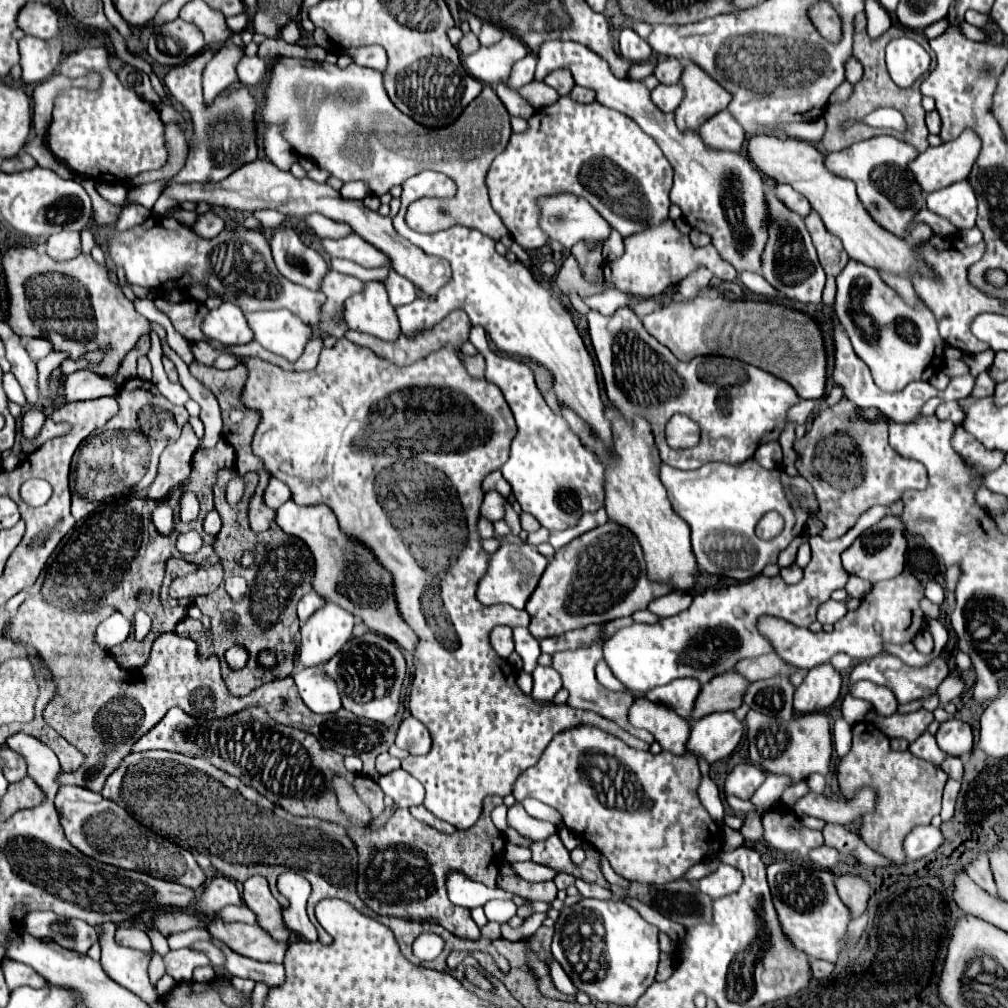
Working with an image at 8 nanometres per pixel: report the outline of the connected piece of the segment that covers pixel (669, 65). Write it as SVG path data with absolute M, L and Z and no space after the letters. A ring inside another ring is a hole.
M664 59L664 61L658 63L654 75L658 77L660 83L672 85L672 83L678 83L678 81L680 81L682 69L684 69L684 67L682 67L682 63L680 63L678 59Z

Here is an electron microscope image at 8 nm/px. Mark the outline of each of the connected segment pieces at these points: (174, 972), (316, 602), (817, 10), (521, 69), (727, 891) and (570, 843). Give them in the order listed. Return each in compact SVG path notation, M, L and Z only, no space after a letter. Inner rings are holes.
M188 947L178 951L168 951L166 955L162 955L162 961L166 965L166 973L174 977L176 983L190 983L194 969L210 963L208 957L204 957L204 953L196 953Z
M310 591L308 595L304 595L304 597L300 599L300 603L298 603L298 617L300 617L300 623L306 623L308 617L310 617L314 611L318 611L324 603L326 603L326 601L324 601L318 593L314 593L314 591Z
M822 1L812 5L808 9L808 17L814 23L816 31L832 43L838 43L842 39L842 19L838 11L828 2Z
M528 53L524 59L520 59L520 61L512 67L512 73L510 73L510 79L508 79L508 87L518 89L518 87L530 83L530 81L534 79L536 63L538 63L538 57L536 57L534 53Z
M720 863L714 873L706 875L698 881L700 891L706 893L708 897L712 897L712 901L736 893L740 885L742 885L742 873L724 863Z
M558 827L558 835L560 835L560 839L562 839L562 843L564 843L564 847L568 849L568 851L572 851L574 847L578 847L580 845L580 837L574 833L574 831L570 831L568 827Z

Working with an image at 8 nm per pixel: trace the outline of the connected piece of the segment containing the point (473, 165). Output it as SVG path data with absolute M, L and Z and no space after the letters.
M282 57L274 67L270 81L266 85L266 103L262 105L262 117L268 123L286 123L284 137L294 147L298 155L314 159L314 163L326 171L330 171L334 177L346 181L366 181L370 183L372 193L388 193L390 187L400 185L402 181L417 175L424 169L434 169L440 173L446 173L456 183L456 195L450 199L438 199L438 197L422 197L410 204L410 210L406 212L406 223L418 231L442 231L452 225L464 225L478 229L480 233L488 235L494 241L500 241L504 235L508 235L506 225L502 223L500 215L492 209L490 197L488 197L488 185L486 175L492 165L492 159L502 153L502 149L508 145L508 139L512 135L510 129L510 115L498 95L492 87L484 87L482 93L468 105L468 109L460 115L460 119L454 121L452 127L434 131L426 129L422 125L416 125L408 115L400 113L392 101L388 101L384 79L378 71L350 65L346 69L334 67L330 63L312 63L310 59L296 59L296 57Z

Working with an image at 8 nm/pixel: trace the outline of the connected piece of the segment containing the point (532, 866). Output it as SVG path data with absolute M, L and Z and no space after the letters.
M506 861L504 865L510 867L514 871L514 875L518 875L518 877L530 881L530 883L548 881L548 879L554 879L556 873L560 873L558 869L552 869L552 867L546 867L546 865L538 865L534 861L526 861L526 863L510 863L510 861Z

